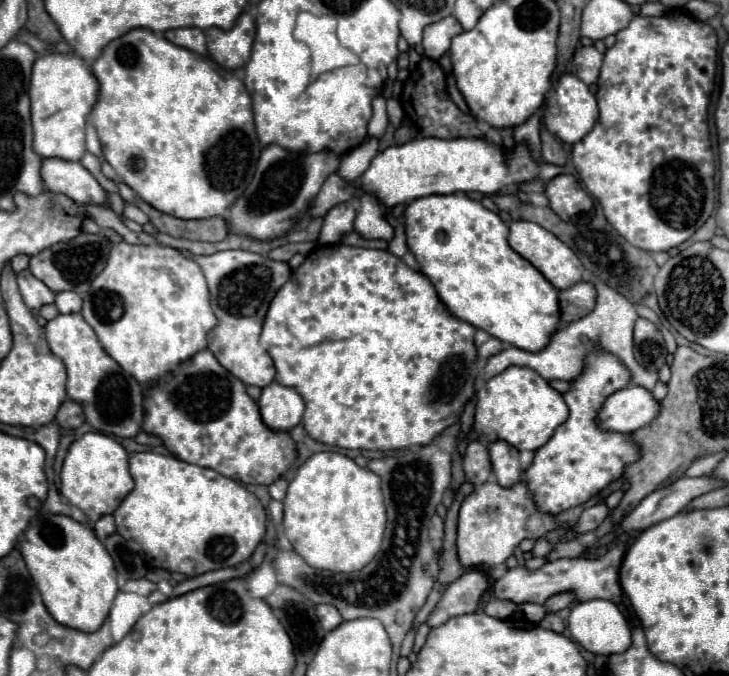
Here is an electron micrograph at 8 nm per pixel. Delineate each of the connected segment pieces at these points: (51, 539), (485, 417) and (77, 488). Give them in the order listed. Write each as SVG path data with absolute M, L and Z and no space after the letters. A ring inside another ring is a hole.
M65 515L37 517L19 541L19 549L55 621L83 633L95 633L105 623L119 593L117 571L111 555L85 523Z
M511 367L503 373L491 377L479 391L477 391L477 411L475 411L475 429L487 441L503 439L517 447L519 451L535 451L543 447L553 431L569 417L567 403L563 395L551 387L551 383L533 369Z
M85 433L73 441L63 469L61 469L61 495L75 507L97 521L101 515L113 513L121 501L133 491L133 477L129 473L129 455L123 445L105 433Z

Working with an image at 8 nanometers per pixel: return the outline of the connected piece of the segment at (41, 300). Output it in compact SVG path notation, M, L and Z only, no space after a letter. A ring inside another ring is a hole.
M25 269L17 275L17 285L19 285L23 301L29 309L41 309L43 305L55 301L55 293L51 289L47 289L47 285L43 285L39 279L35 279L29 269Z

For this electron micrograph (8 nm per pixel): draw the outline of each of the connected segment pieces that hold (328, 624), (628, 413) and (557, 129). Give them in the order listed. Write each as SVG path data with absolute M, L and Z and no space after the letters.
M317 605L317 617L319 617L319 623L325 631L339 627L341 621L343 621L341 613L333 605Z
M625 387L605 399L597 413L597 425L611 433L633 433L651 423L659 413L659 403L643 387Z
M571 73L561 75L555 89L547 95L547 105L545 105L545 125L547 125L547 129L555 137L559 137L563 143L573 145L573 143L581 141L593 129L597 117L599 117L597 101L595 101L595 95L589 91L589 87Z

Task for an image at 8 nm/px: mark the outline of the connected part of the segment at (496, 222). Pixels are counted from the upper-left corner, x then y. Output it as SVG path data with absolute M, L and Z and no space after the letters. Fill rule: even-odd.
M465 193L427 195L405 207L405 235L407 247L421 265L421 271L435 285L441 303L455 317L519 349L539 351L547 345L551 333L559 325L559 291L527 259L509 247L509 227L497 213L485 209L479 201L469 199Z

